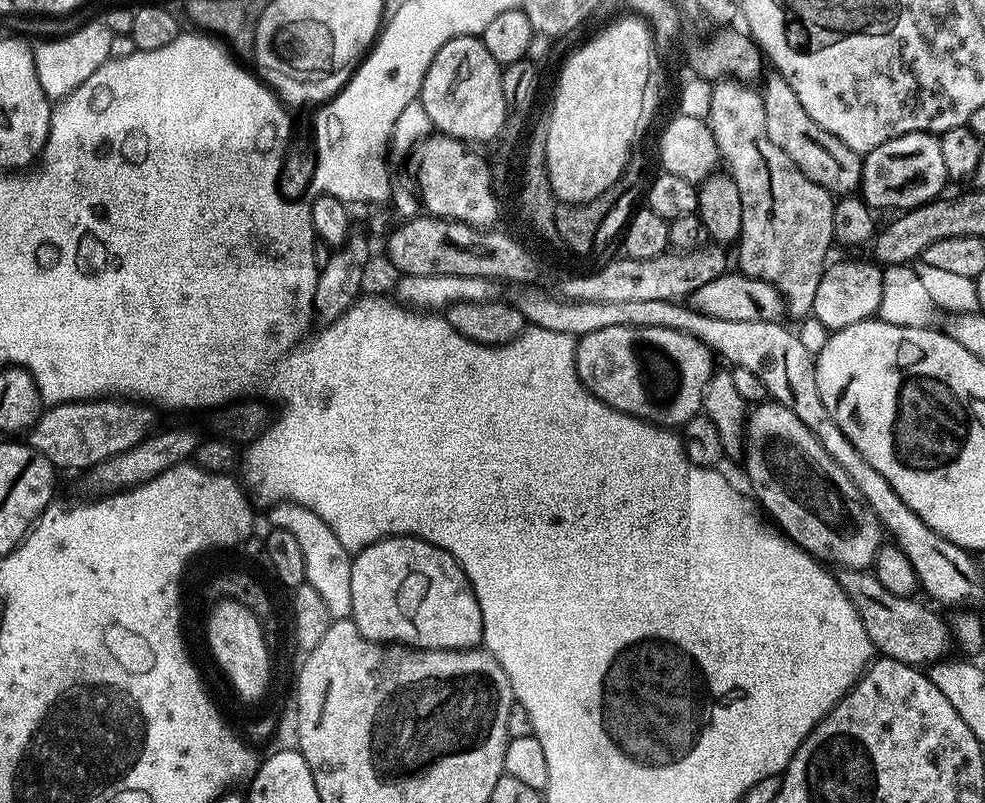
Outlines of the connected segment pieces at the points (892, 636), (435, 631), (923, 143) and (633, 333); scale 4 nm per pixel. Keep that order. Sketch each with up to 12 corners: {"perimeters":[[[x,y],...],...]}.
{"perimeters":[[[875,571],[838,579],[873,649],[913,666],[949,655],[950,628]],[[417,536],[355,553],[351,619],[371,640],[483,641],[462,566]],[[911,132],[863,153],[858,192],[907,210],[948,183],[939,139]],[[658,326],[576,341],[616,412],[673,430],[701,411],[714,353]]]}

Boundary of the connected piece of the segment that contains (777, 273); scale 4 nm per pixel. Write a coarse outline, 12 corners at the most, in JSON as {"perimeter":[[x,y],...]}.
{"perimeter":[[712,85],[742,194],[739,271],[808,316],[836,200],[766,134],[760,92]]}

